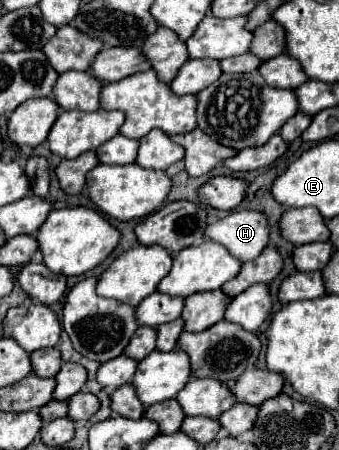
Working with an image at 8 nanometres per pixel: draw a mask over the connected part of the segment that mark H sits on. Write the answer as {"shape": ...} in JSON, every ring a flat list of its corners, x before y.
{"shape":[[236,211,208,225,206,237,224,245,236,259,252,261,268,243,268,219,258,211]]}

